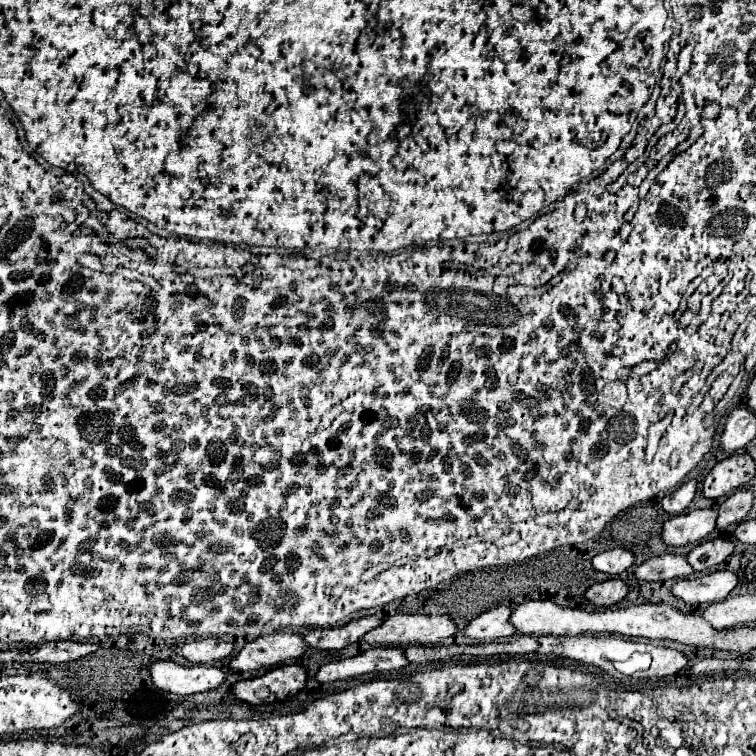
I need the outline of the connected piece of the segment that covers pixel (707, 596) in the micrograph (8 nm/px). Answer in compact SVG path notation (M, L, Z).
M718 570L706 576L694 576L674 584L674 596L686 604L714 604L724 600L738 584L738 576L730 570Z

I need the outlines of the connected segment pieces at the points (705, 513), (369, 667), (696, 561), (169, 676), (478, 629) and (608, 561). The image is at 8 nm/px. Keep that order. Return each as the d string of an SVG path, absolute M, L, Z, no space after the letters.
M692 510L670 518L664 524L662 538L668 546L686 546L702 540L716 528L716 510Z
M370 648L364 654L358 654L354 658L330 662L322 666L316 674L318 682L336 682L336 680L346 680L352 676L360 674L370 674L370 672L392 672L408 666L404 648Z
M716 538L716 540L708 540L704 544L698 544L686 558L696 572L704 572L704 570L724 562L732 552L734 552L732 540Z
M170 660L154 662L150 674L160 690L182 696L214 690L226 680L226 674L216 666L178 666Z
M494 608L490 612L484 612L466 626L464 634L472 640L498 640L514 636L518 630L510 624L510 614L512 608Z
M612 548L608 552L602 552L598 556L592 558L592 564L598 572L606 572L606 574L620 574L624 570L628 570L634 564L634 554L626 548Z

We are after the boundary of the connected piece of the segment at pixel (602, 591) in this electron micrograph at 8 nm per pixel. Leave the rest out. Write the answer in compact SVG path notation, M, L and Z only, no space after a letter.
M606 580L594 584L594 588L586 590L586 598L596 606L614 606L624 600L628 594L628 586L622 580Z

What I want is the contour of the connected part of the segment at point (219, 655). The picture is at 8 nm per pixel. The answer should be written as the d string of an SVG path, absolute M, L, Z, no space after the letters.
M202 638L202 640L190 640L182 646L182 656L188 662L216 662L226 656L230 656L234 646L230 642L224 642L220 638Z

